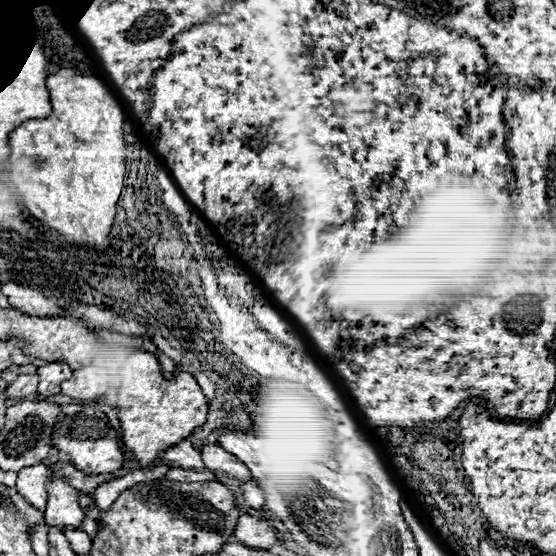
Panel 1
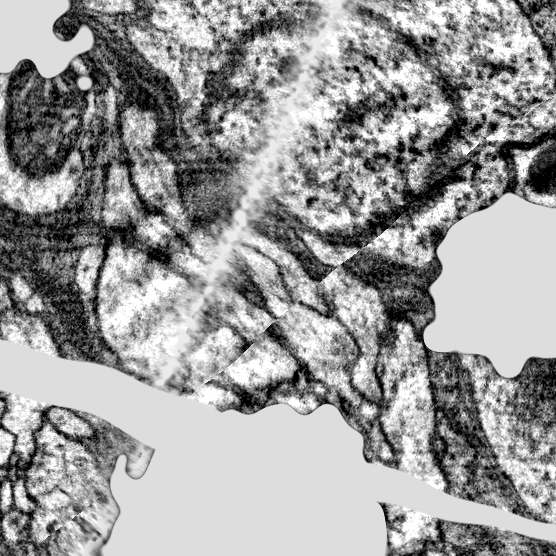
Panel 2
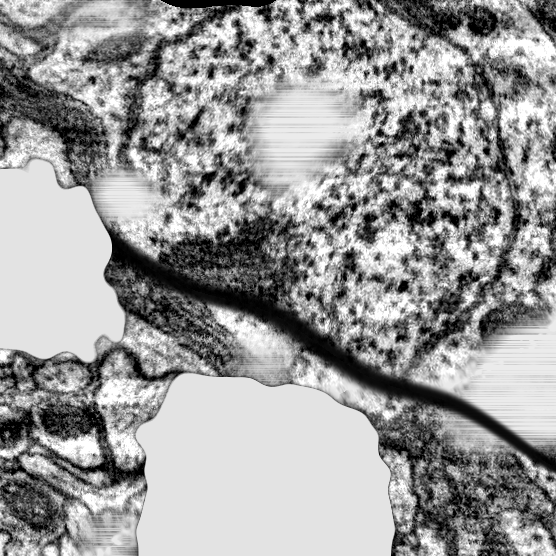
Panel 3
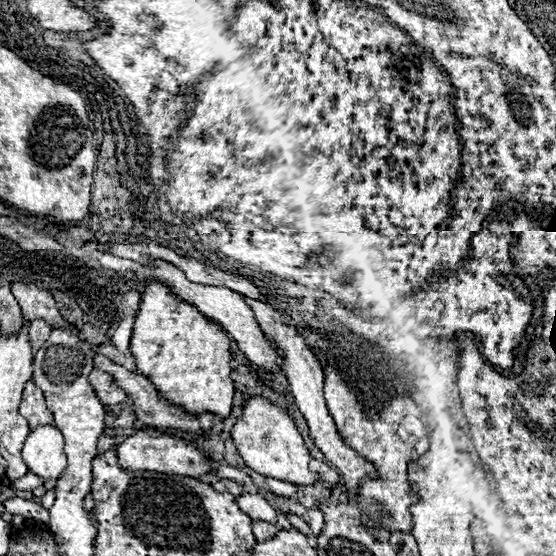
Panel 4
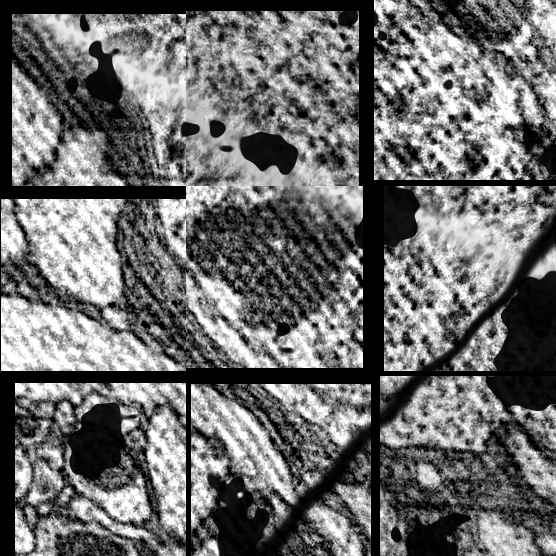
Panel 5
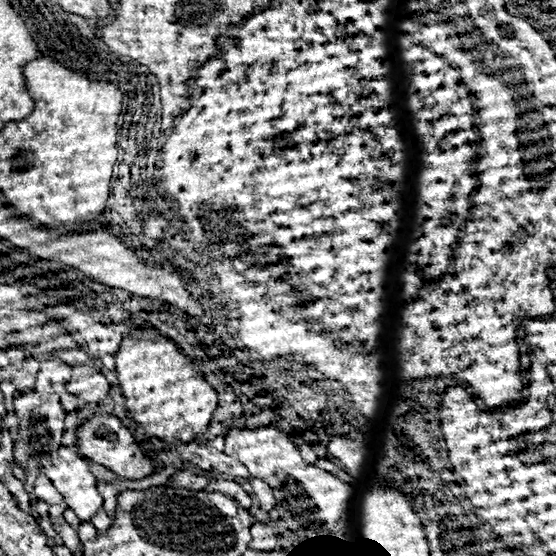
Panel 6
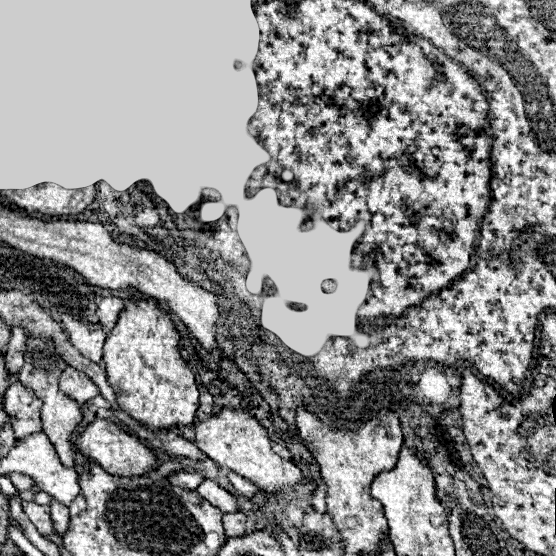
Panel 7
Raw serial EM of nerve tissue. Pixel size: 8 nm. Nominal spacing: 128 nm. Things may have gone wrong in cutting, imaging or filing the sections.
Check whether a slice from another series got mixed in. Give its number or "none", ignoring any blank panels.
none

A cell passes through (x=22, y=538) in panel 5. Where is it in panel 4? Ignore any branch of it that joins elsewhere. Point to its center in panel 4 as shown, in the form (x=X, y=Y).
(x=6, y=431)

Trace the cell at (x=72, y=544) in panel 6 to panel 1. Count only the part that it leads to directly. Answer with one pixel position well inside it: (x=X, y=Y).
(x=60, y=552)

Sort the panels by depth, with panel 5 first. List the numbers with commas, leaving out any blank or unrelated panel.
5, 3, 1, 6, 7, 4, 2

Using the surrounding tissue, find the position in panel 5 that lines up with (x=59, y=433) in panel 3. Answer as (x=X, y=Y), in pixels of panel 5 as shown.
(x=106, y=481)

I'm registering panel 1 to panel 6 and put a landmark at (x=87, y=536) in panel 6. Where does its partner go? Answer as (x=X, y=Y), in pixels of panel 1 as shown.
(x=62, y=528)

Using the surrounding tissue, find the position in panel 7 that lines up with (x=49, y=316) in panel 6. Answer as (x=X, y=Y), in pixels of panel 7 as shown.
(x=37, y=315)

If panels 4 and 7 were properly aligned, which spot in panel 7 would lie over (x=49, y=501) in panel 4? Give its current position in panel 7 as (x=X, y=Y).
(x=40, y=496)

